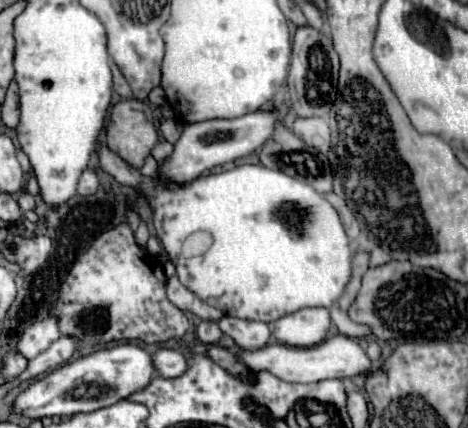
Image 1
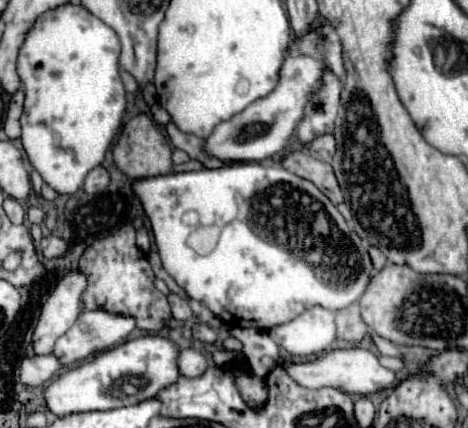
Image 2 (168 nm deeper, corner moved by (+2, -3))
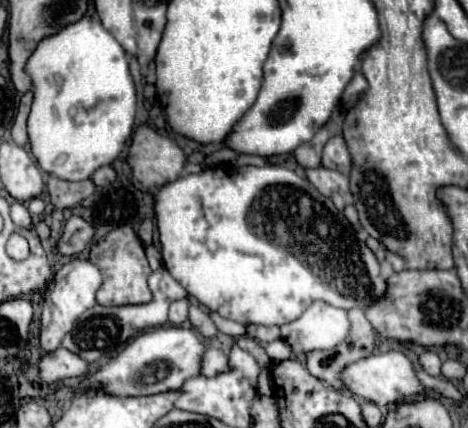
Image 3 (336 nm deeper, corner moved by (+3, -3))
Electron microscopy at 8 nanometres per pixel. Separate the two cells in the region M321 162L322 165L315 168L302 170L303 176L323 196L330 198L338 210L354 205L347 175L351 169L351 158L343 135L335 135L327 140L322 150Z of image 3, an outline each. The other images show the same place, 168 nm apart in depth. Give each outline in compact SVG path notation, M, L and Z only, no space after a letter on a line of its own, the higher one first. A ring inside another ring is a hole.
M335 135L327 140L322 150L321 162L325 168L338 170L342 174L348 173L351 169L351 158L343 135Z
M322 165L305 168L302 174L323 196L330 198L338 210L344 210L347 205L354 205L347 174Z

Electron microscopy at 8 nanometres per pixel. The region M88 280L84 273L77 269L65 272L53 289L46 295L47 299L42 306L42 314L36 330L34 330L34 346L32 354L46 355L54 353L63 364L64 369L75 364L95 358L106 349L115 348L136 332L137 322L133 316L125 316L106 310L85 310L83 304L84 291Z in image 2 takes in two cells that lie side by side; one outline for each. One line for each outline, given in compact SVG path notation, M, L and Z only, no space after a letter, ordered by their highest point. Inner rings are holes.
M77 268L65 272L53 285L53 289L46 295L46 302L42 306L42 314L40 314L40 320L37 320L38 326L36 325L36 330L34 330L34 338L31 338L31 340L34 340L34 342L31 342L31 346L34 346L32 354L46 355L53 353L58 338L76 323L78 315L84 309L83 295L87 284L87 276Z
M85 310L78 315L76 323L58 338L55 343L53 353L63 364L64 369L70 368L75 364L87 361L89 358L95 358L100 352L106 349L115 348L132 336L132 330L136 332L137 322L133 316L125 316L106 310Z

